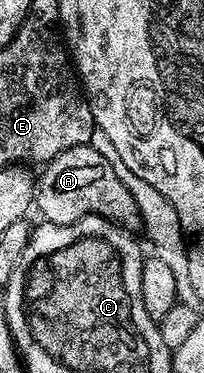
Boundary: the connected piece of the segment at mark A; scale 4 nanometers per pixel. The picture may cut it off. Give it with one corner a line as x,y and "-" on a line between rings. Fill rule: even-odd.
91,144
74,146
43,165
44,173
36,180
35,211
40,211
49,224
78,222
83,216
101,216
128,230
142,220
142,214
134,202
134,194
114,174
110,162
98,154

